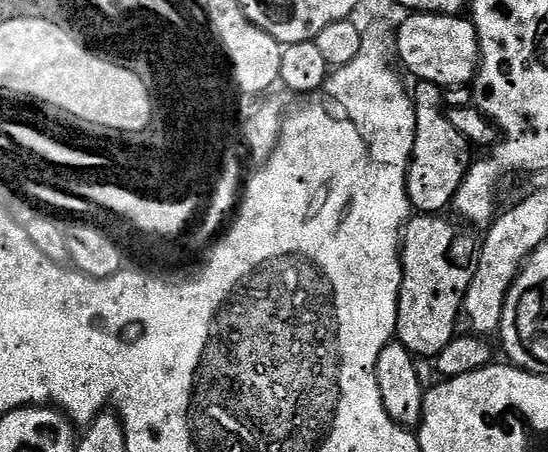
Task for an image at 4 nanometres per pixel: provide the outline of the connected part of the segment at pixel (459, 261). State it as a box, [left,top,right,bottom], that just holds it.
[396,214,483,358]

